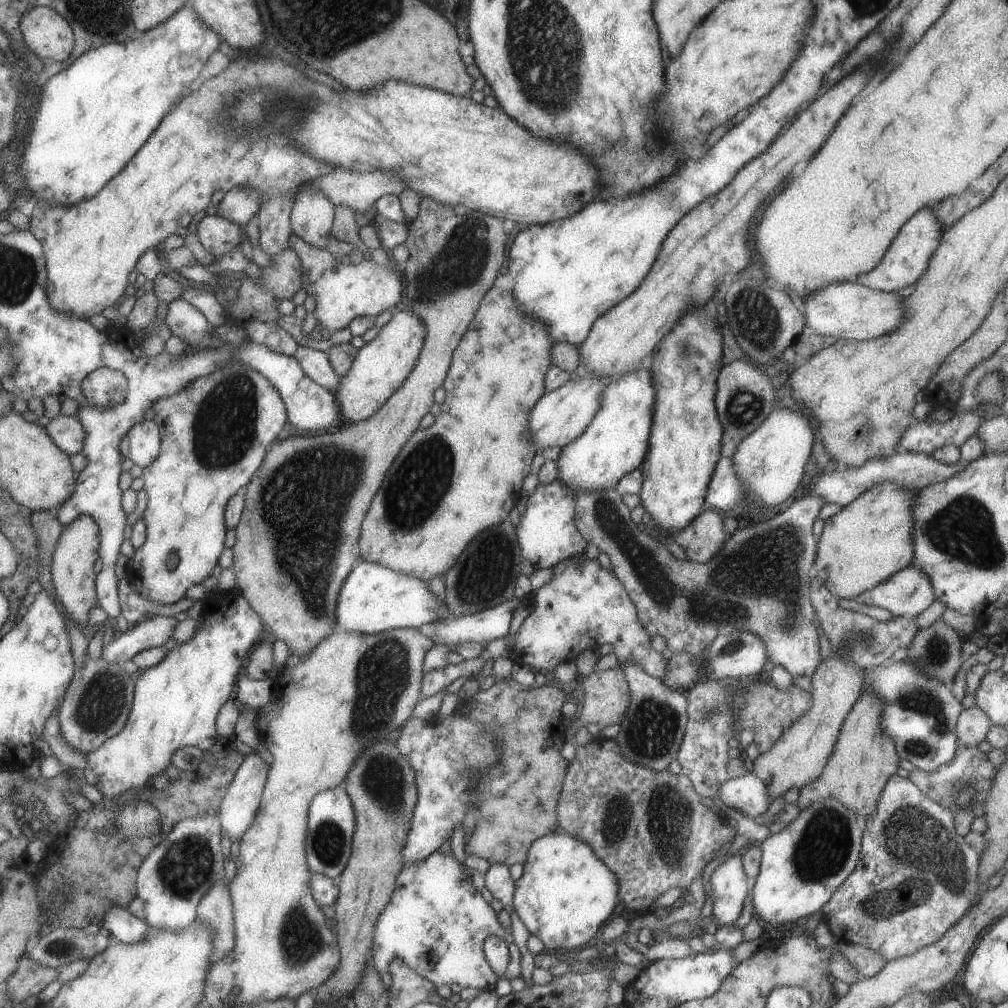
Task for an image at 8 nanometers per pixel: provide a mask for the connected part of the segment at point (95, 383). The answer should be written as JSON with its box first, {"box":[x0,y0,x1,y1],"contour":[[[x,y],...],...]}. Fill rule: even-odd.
{"box":[81,368,127,406],"contour":[[[97,368],[81,380],[81,392],[89,406],[115,406],[125,400],[127,380],[121,372]]]}

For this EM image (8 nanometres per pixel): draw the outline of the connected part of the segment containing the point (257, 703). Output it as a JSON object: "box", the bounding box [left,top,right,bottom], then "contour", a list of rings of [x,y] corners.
{"box":[235,675,272,710],"contour":[[[247,675],[239,676],[235,686],[237,686],[236,703],[246,705],[253,710],[261,710],[267,706],[272,698],[272,677],[265,680],[249,680]]]}

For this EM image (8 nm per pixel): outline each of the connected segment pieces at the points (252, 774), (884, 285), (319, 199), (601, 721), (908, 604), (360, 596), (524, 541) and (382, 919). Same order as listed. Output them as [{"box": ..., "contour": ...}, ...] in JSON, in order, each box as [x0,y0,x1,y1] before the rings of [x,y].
[{"box":[217,751,268,842],"contour":[[[255,751],[251,752],[248,756],[244,756],[243,762],[241,762],[241,765],[237,768],[227,788],[227,792],[225,792],[223,798],[221,798],[221,803],[217,811],[220,834],[224,834],[229,842],[239,842],[241,836],[245,834],[245,830],[251,826],[251,822],[253,822],[253,818],[255,818],[257,808],[259,808],[261,802],[267,772],[268,765],[259,758]]]},{"box":[852,206,942,292],"contour":[[[929,206],[919,208],[899,228],[899,232],[897,232],[891,244],[887,246],[887,250],[885,250],[885,254],[883,254],[877,266],[871,268],[869,272],[857,274],[852,281],[866,288],[881,290],[881,292],[894,292],[914,284],[923,274],[923,270],[927,268],[927,262],[929,262],[933,250],[939,244],[942,230],[936,214],[933,214],[933,210]]]},{"box":[291,187,335,251],"contour":[[[312,187],[297,192],[291,204],[292,233],[310,246],[324,251],[330,239],[335,206],[318,189]]]},{"box":[578,666,630,728],"contour":[[[621,666],[593,670],[588,676],[578,676],[584,700],[581,704],[581,724],[596,723],[601,728],[620,723],[627,711],[630,693]]]},{"box":[852,565,936,617],"contour":[[[908,565],[852,600],[885,609],[895,617],[917,617],[936,599],[926,575]]]},{"box":[335,560,447,634],"contour":[[[363,560],[347,574],[335,604],[337,626],[359,634],[378,634],[400,627],[418,629],[421,625],[435,623],[443,615],[447,615],[444,602],[436,599],[427,584],[410,575]]]},{"box":[516,480,586,569],"contour":[[[553,480],[547,485],[537,484],[535,492],[526,498],[526,508],[516,526],[516,538],[522,559],[533,562],[540,569],[551,568],[565,558],[581,556],[586,547],[586,541],[579,535],[574,526],[574,494],[565,489],[559,480]]]},{"box":[370,850,521,989],"contour":[[[435,850],[427,858],[403,866],[397,874],[391,899],[377,916],[371,938],[370,963],[385,988],[391,983],[389,962],[397,958],[436,988],[456,984],[461,989],[482,989],[494,985],[497,976],[482,950],[486,938],[493,935],[502,939],[509,949],[509,962],[503,977],[508,981],[521,977],[521,954],[513,942],[511,929],[499,925],[490,904],[473,887],[468,866],[463,862],[459,864],[452,853]]]}]

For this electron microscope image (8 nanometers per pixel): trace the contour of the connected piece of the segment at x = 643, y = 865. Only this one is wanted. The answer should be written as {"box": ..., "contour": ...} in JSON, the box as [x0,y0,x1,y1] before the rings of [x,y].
{"box":[555,738,736,915],"contour":[[[593,738],[583,746],[576,743],[573,743],[573,745],[575,748],[575,758],[571,762],[568,762],[561,793],[555,806],[558,831],[573,836],[573,838],[577,838],[580,842],[585,842],[593,850],[595,857],[599,858],[615,874],[615,878],[617,878],[617,898],[619,898],[619,901],[621,900],[623,909],[647,915],[651,912],[649,908],[651,908],[653,900],[662,892],[669,890],[669,888],[687,889],[693,880],[701,874],[701,870],[712,860],[711,858],[715,856],[715,852],[721,850],[721,846],[727,844],[736,835],[735,828],[729,827],[725,818],[720,817],[706,806],[703,806],[703,804],[700,804],[700,797],[693,790],[691,782],[682,773],[673,775],[665,770],[654,772],[653,770],[639,766],[639,764],[633,764],[627,758],[623,758],[623,754],[619,752],[619,746],[616,746],[613,739]]]}

